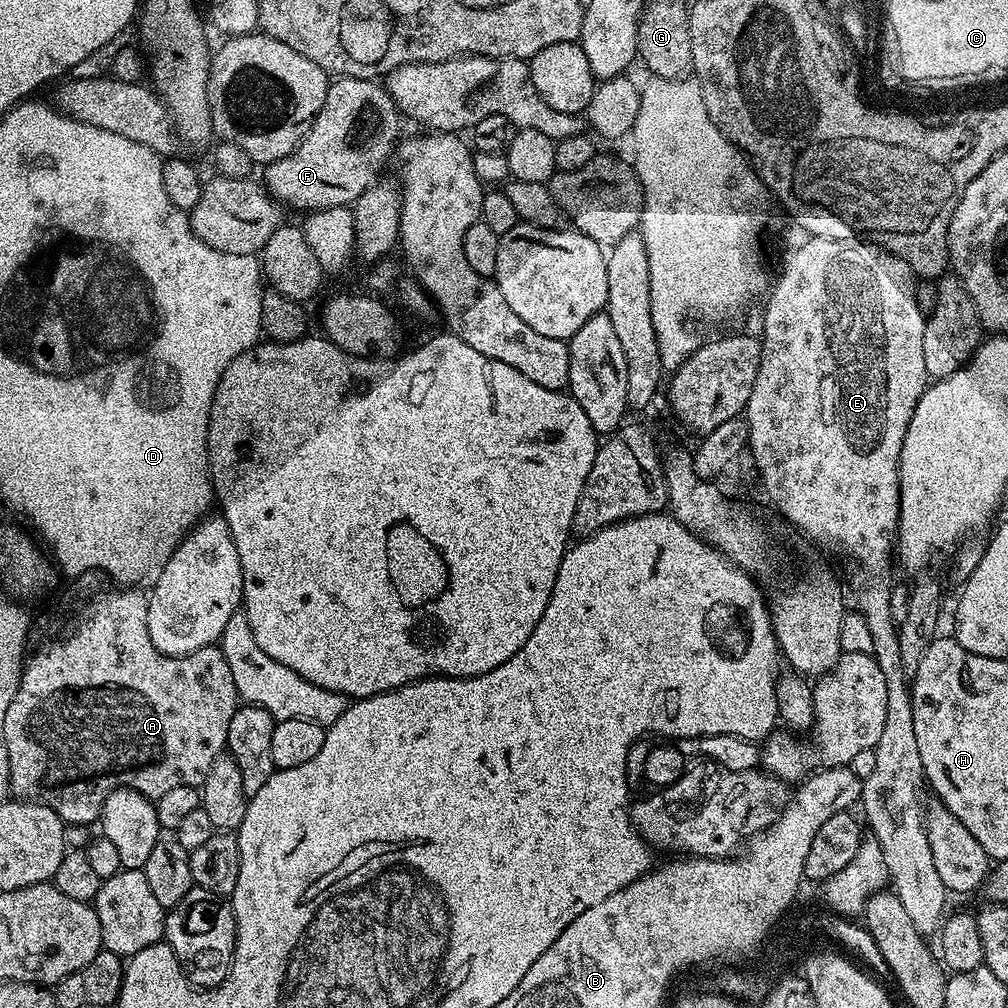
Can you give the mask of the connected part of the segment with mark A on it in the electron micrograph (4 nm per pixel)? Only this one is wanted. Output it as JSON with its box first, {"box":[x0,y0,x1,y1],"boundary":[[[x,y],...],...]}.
{"box":[2,572,238,825],"boundary":[[[83,572],[80,576],[75,577],[71,581],[72,584],[60,597],[56,600],[53,608],[48,608],[40,617],[31,621],[28,630],[28,639],[24,645],[24,669],[20,675],[20,689],[14,694],[14,702],[10,702],[10,710],[6,710],[6,722],[2,725],[2,742],[6,746],[6,754],[8,755],[8,786],[13,797],[22,800],[35,800],[37,804],[42,806],[50,806],[50,810],[54,810],[54,814],[58,814],[58,818],[64,820],[65,825],[72,824],[92,824],[95,825],[100,819],[100,811],[106,802],[106,798],[111,792],[116,792],[120,788],[132,788],[138,794],[148,797],[149,800],[155,802],[162,794],[166,794],[169,790],[175,790],[178,786],[190,786],[191,788],[200,788],[204,783],[206,774],[218,757],[225,755],[228,747],[228,731],[230,730],[230,718],[234,718],[238,707],[238,697],[236,687],[234,686],[234,674],[230,674],[230,662],[226,662],[223,647],[213,646],[203,648],[197,652],[191,652],[188,656],[167,656],[159,652],[154,646],[154,642],[150,642],[150,630],[146,626],[146,614],[148,613],[148,596],[145,595],[139,587],[121,586],[115,580],[104,575],[103,572]]]}

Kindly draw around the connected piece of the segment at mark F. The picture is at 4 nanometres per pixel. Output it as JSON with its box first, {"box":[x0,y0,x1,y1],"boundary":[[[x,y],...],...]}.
{"box":[262,76,402,210],"boundary":[[[342,76],[333,79],[328,85],[326,102],[314,118],[312,128],[300,139],[300,145],[286,158],[275,160],[263,169],[262,183],[273,200],[292,208],[315,210],[334,206],[351,206],[374,183],[384,168],[388,156],[393,155],[401,139],[400,120],[402,113],[397,108],[387,87],[376,80],[359,80]]]}

